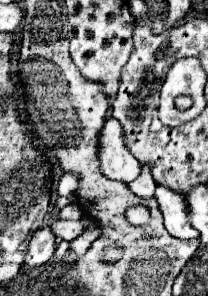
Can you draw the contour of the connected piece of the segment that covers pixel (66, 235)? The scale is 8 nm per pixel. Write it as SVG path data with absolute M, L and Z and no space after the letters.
M52 220L50 228L52 228L52 234L56 234L62 240L72 240L84 232L82 222L66 222L66 220Z

